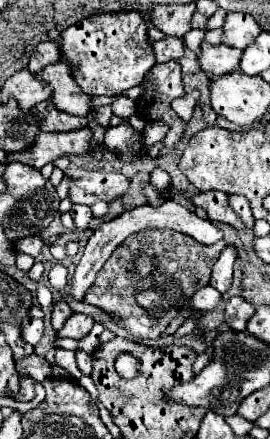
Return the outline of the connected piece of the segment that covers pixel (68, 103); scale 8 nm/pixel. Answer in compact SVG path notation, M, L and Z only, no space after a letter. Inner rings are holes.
M57 62L57 64L47 66L47 70L41 70L37 74L37 78L47 82L53 88L51 102L55 102L55 106L59 106L59 110L65 110L67 114L85 116L87 112L91 112L91 108L89 108L91 96L87 96L75 84L69 70L71 68L69 68L67 62Z

